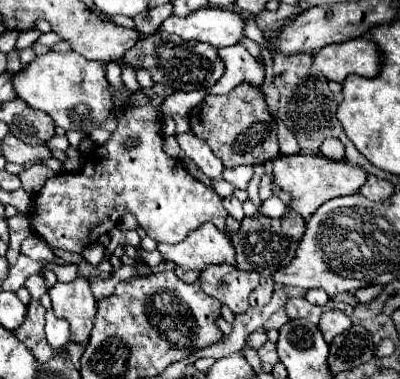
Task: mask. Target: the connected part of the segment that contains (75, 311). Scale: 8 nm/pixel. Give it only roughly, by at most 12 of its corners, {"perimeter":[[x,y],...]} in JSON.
{"perimeter":[[78,277],[48,291],[58,319],[70,323],[70,343],[90,337],[96,299]]}

